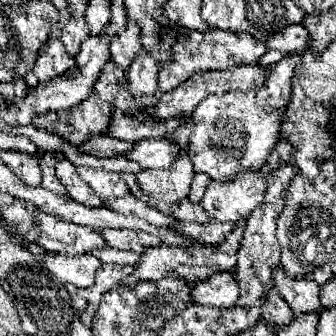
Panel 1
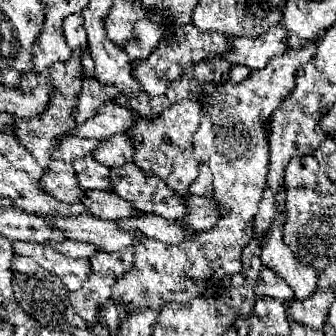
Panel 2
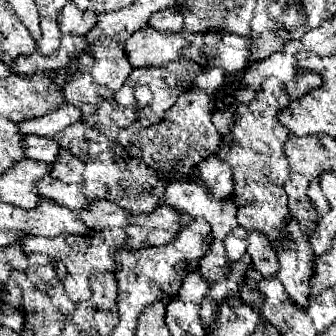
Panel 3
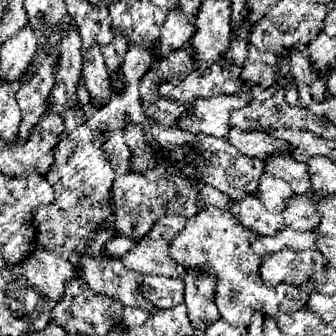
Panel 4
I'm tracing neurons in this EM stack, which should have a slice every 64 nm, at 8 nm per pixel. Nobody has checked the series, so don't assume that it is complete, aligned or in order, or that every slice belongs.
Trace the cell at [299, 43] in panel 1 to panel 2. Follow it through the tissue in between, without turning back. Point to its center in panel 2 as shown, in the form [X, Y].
[254, 53]

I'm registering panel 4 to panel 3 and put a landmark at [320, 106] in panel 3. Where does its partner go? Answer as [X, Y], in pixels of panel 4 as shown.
[6, 196]

